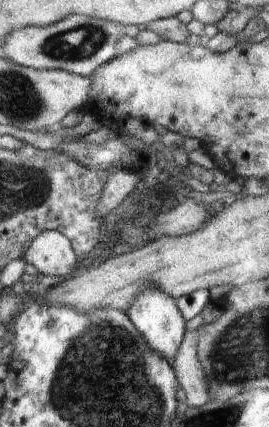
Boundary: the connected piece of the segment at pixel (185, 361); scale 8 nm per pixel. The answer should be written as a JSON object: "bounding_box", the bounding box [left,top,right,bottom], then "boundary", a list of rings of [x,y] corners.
{"bounding_box":[170,328,211,407],"boundary":[[[199,328],[187,330],[178,356],[170,364],[178,375],[179,384],[185,390],[187,404],[191,407],[203,406],[211,400],[206,374],[198,359],[199,337]]]}

